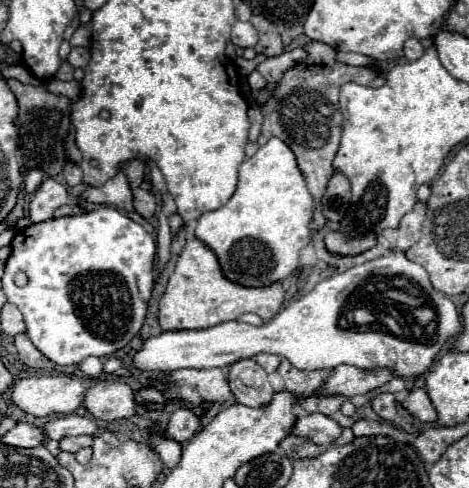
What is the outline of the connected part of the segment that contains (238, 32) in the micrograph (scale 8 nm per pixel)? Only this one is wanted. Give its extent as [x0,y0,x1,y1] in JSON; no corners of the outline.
[232,22,258,48]

